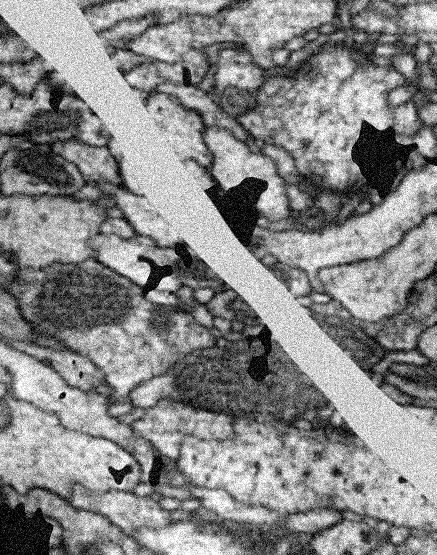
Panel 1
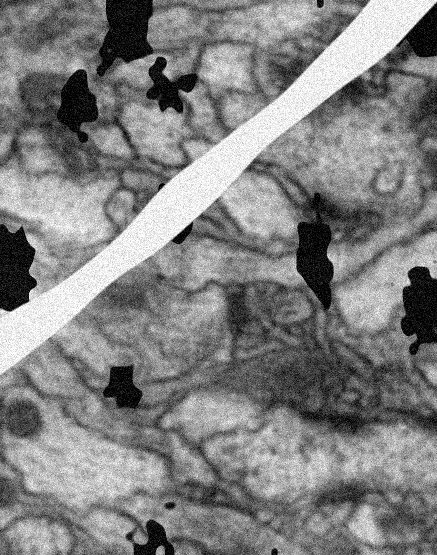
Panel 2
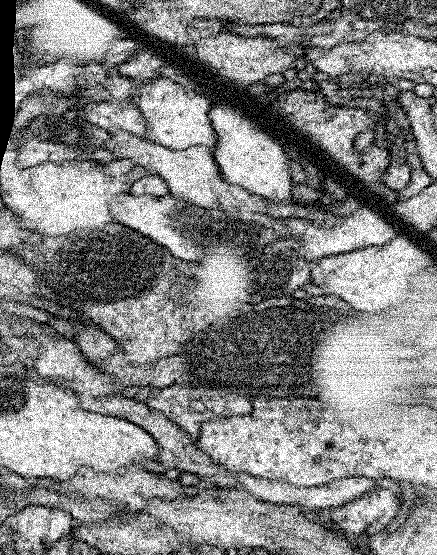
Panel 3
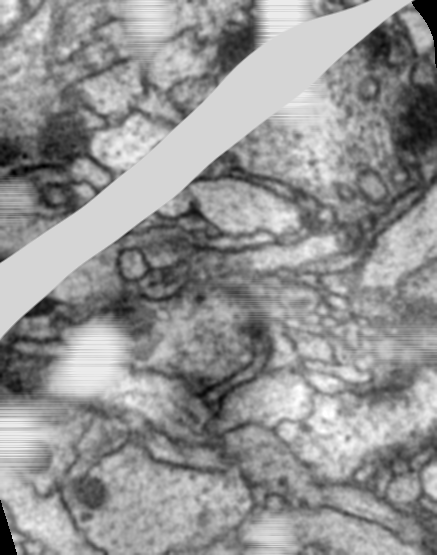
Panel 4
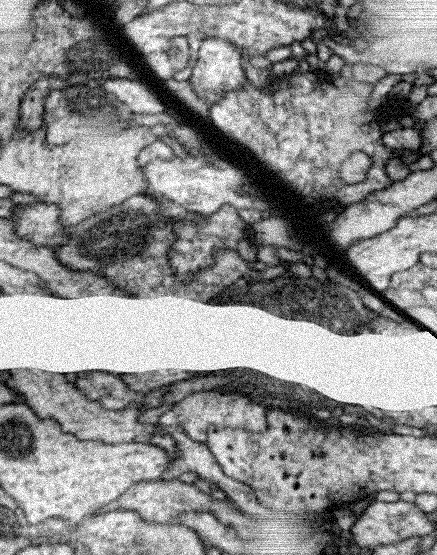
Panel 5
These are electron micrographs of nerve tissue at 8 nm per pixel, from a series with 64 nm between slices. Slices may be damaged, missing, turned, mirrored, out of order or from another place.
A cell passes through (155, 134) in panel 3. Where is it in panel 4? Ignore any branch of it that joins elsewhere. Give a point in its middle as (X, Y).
(130, 147)

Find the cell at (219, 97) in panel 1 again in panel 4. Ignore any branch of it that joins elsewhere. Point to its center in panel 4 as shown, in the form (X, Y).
(179, 59)

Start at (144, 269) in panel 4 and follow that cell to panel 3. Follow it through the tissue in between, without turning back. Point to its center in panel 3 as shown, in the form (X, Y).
(148, 185)

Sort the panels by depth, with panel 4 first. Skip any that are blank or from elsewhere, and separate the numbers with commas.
4, 2, 5, 1, 3

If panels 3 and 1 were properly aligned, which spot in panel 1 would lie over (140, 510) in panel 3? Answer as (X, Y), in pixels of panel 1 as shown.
(123, 530)

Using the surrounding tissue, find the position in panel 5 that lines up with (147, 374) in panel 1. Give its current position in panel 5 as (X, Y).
(169, 378)

